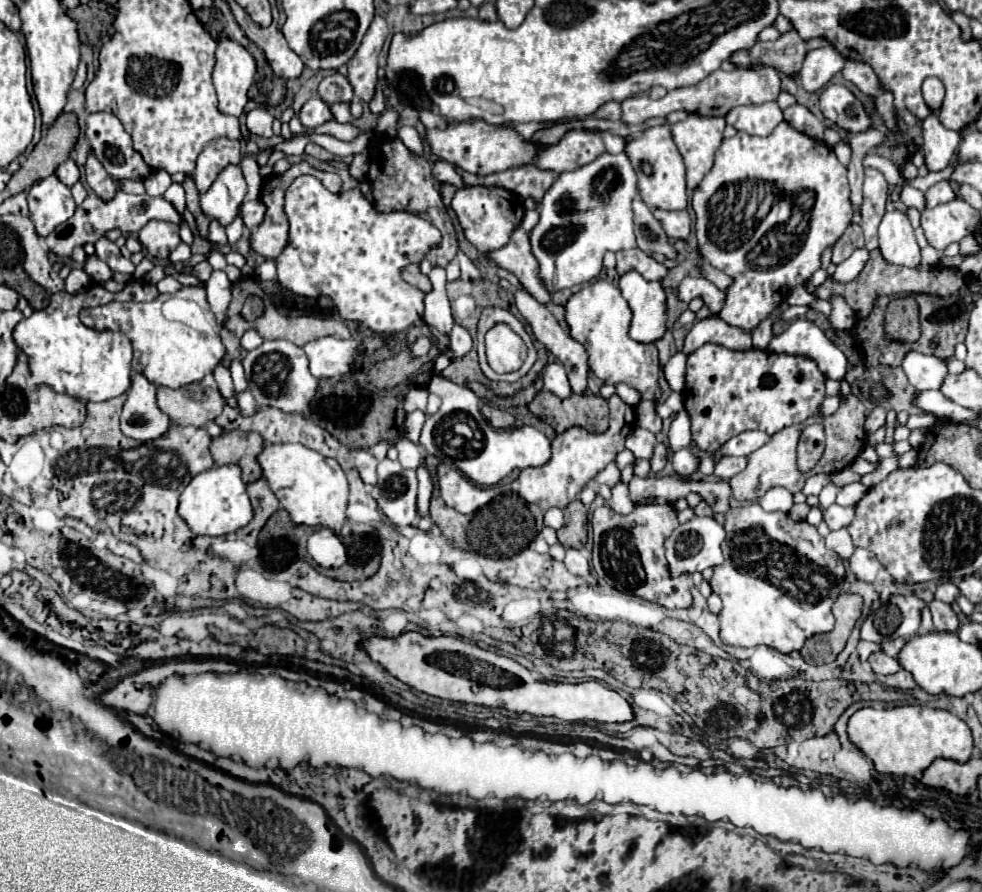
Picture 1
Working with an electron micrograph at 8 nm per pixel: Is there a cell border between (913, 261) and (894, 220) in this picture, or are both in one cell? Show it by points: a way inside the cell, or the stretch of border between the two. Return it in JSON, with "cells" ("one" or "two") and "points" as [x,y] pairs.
{"cells":"one","points":[[898,242]]}

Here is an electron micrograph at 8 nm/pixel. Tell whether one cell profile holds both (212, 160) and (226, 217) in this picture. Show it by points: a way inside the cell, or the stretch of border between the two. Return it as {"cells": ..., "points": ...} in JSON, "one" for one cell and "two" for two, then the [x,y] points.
{"cells":"two","points":[[200,194],[206,193],[209,190],[217,175],[228,164],[239,164]]}

